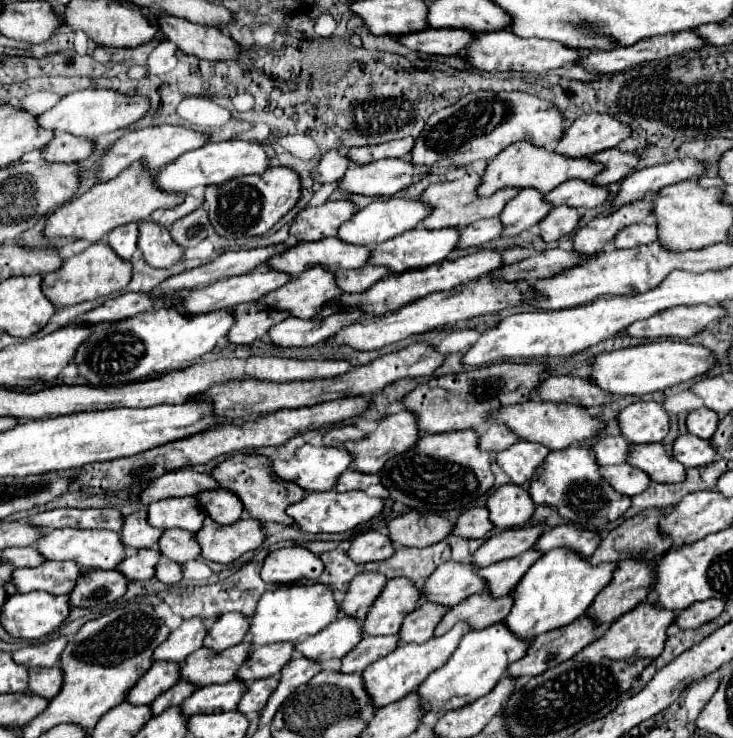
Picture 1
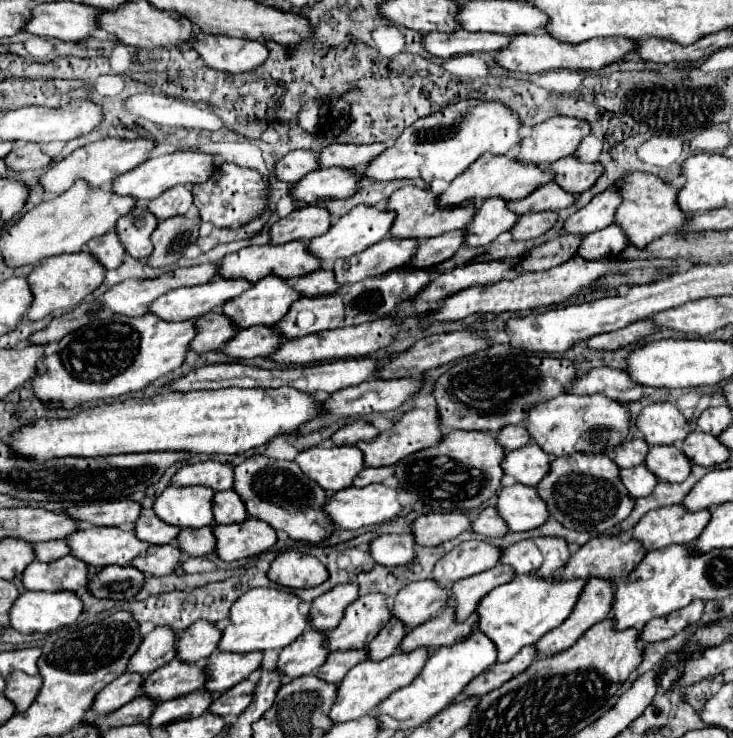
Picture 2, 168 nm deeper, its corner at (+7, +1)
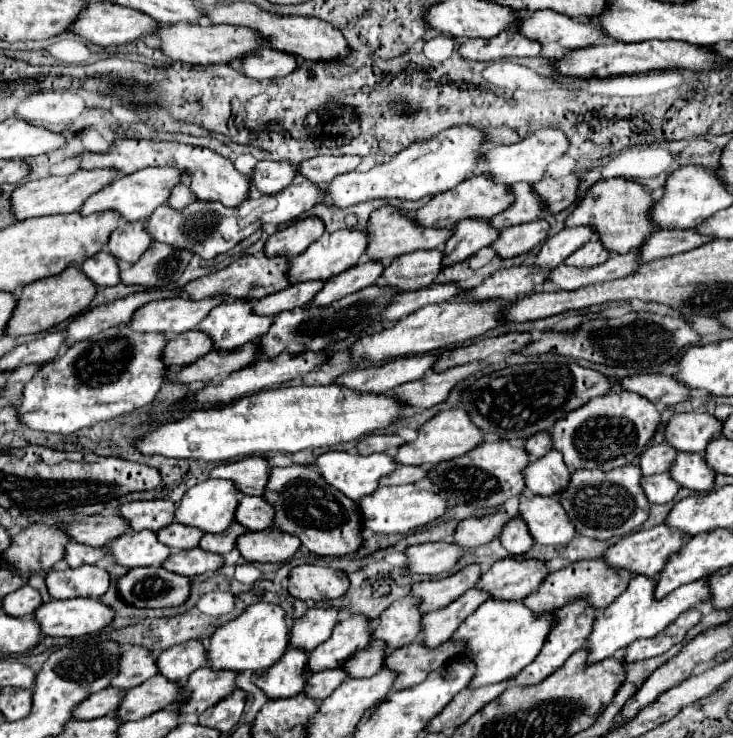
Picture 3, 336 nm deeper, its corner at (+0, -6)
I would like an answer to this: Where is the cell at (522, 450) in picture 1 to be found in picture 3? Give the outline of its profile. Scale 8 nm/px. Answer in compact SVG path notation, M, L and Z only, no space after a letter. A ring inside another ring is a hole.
M554 449L552 453L546 453L546 457L530 461L522 471L522 475L526 487L534 495L556 495L558 491L566 489L570 481L570 471L562 461L562 453ZM542 489L552 489L552 491L542 491Z

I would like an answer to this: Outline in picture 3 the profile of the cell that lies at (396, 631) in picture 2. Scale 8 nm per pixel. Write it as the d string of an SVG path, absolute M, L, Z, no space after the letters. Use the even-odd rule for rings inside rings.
M370 641L366 649L358 651L344 663L344 669L350 677L372 677L382 669L382 661L386 661L386 649L378 645L378 641Z

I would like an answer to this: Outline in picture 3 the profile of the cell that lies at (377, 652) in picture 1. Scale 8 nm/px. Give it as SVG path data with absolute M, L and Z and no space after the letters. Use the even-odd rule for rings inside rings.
M336 667L336 669L324 669L318 673L312 673L308 677L308 683L304 687L306 693L310 693L310 697L318 697L318 699L326 699L330 693L334 693L334 689L348 679L348 673L344 667Z

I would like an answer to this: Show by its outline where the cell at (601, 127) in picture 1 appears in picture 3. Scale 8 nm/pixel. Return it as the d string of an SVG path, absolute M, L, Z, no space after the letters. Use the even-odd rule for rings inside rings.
M538 129L514 145L498 145L486 151L482 171L488 171L496 181L504 185L514 185L520 181L536 183L546 175L548 163L560 159L568 151L568 147L570 147L570 141L566 133L562 133L560 129Z

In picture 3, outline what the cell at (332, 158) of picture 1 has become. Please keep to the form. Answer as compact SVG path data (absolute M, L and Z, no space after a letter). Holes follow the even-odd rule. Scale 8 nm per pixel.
M258 161L252 177L252 187L262 195L274 195L296 183L298 167L290 161Z

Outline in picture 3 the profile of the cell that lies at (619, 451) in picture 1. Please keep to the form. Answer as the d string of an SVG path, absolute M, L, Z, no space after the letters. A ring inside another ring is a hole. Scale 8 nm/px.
M668 443L648 447L648 449L640 455L640 469L642 469L644 475L664 473L664 471L670 469L674 457L676 457L676 449L672 449Z

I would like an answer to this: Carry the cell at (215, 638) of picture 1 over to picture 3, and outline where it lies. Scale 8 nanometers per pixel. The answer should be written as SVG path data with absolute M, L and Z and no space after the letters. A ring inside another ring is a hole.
M186 641L158 655L160 675L176 683L184 683L190 677L190 673L194 673L204 665L206 665L206 647L202 645L202 641Z

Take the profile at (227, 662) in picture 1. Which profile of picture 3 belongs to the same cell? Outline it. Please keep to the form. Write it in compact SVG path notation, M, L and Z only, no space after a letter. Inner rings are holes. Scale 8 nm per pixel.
M156 675L126 691L126 697L116 713L122 721L144 719L160 709L166 709L166 705L174 705L174 701L178 701L178 689L180 685L174 685L166 681L166 677Z

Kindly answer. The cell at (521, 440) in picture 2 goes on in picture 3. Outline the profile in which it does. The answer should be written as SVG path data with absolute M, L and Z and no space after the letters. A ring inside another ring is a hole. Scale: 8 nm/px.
M536 433L534 437L524 439L524 449L530 455L530 459L540 459L542 455L546 455L552 449L550 433Z

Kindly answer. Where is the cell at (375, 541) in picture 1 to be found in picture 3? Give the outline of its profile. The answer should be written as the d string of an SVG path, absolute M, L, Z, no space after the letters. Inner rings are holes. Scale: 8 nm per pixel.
M436 541L436 543L420 543L404 549L408 571L422 575L440 575L454 567L454 563L462 557L460 547Z

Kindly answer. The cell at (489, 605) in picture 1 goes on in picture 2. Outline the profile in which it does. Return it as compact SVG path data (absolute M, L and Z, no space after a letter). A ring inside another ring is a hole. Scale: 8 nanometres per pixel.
M445 608L437 618L423 622L423 626L411 628L401 640L401 652L411 652L417 648L441 648L451 646L463 638L467 638L477 626L477 614L471 614L465 622L455 622L453 608Z

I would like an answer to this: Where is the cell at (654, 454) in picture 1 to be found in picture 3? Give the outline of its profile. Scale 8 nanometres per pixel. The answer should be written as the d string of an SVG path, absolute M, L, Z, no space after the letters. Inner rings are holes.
M678 453L674 465L670 467L670 475L680 487L688 487L698 493L710 491L714 485L714 471L698 453Z

